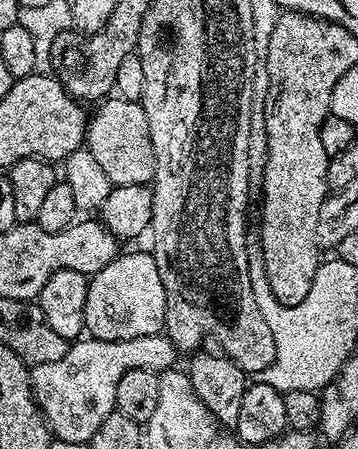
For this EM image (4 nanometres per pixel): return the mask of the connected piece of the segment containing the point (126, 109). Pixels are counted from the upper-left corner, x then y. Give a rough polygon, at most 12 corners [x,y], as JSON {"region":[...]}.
{"region":[[117,96],[89,119],[87,151],[114,186],[149,185],[144,108]]}

